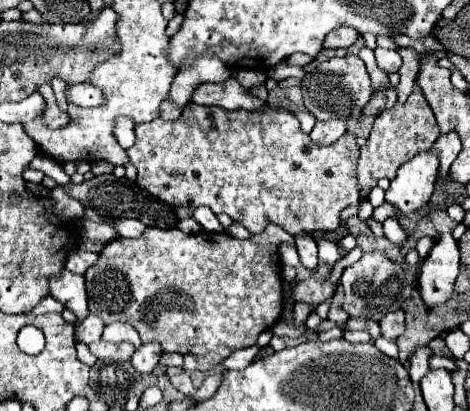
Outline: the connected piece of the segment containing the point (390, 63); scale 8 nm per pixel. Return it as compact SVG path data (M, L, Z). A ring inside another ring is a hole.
M377 47L375 49L375 57L377 57L377 63L379 63L379 67L385 71L385 73L395 73L395 71L399 71L399 67L401 67L401 55L395 51L395 49L381 49L381 47Z

